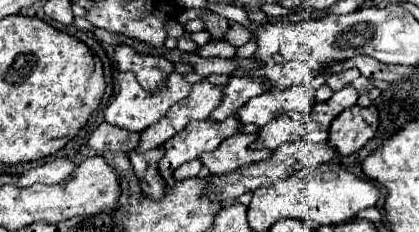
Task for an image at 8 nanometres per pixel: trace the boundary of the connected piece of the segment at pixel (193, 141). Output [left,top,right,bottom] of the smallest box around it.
[158,117,240,183]

